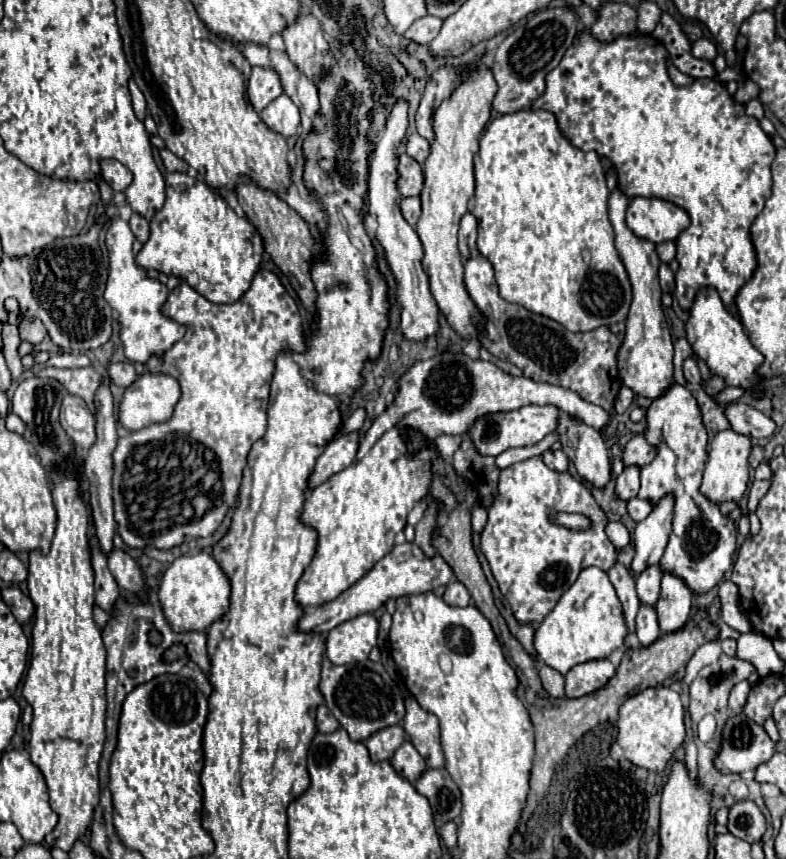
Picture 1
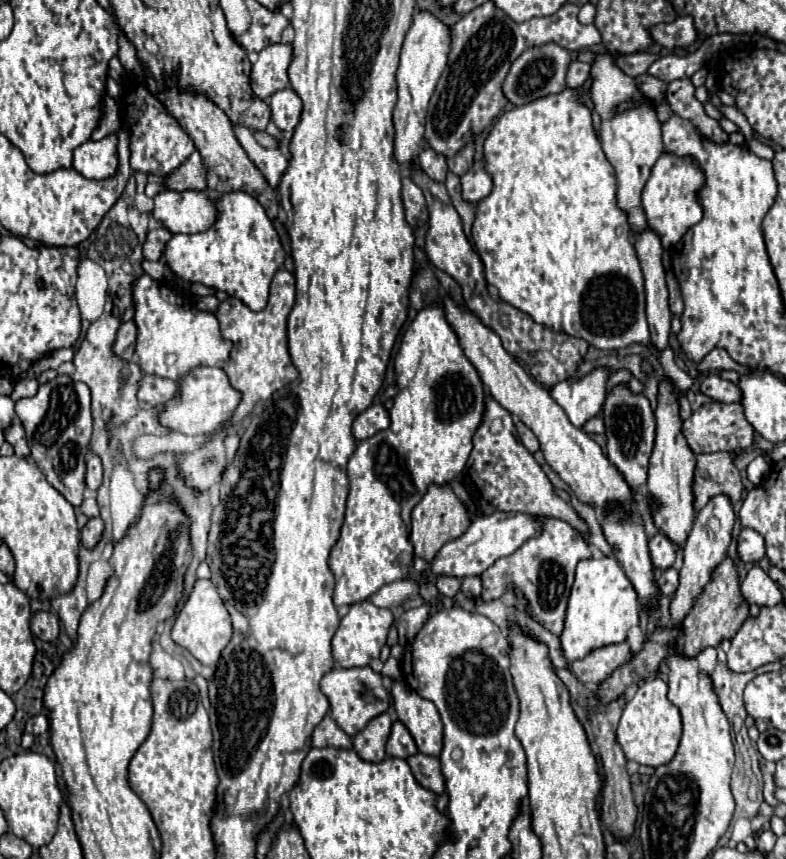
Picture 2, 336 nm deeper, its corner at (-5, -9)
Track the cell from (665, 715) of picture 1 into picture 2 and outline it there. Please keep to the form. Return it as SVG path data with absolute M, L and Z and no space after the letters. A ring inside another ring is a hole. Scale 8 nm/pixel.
M654 677L644 681L636 695L626 703L618 725L618 743L622 745L626 759L650 767L660 767L674 757L682 737L682 721L678 707L668 701L666 691L668 685L660 677Z

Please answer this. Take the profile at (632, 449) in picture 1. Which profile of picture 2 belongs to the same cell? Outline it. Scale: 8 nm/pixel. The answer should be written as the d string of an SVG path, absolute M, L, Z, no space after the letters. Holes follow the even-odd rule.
M704 403L698 411L694 411L684 421L684 437L690 445L690 449L698 453L714 453L714 451L726 451L732 459L738 457L744 449L748 449L754 443L754 427L744 417L744 407L740 403Z

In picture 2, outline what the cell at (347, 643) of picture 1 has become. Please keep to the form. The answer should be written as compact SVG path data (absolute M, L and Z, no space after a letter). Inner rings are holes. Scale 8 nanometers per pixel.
M370 601L354 603L348 615L342 617L338 631L332 637L332 655L342 667L366 667L372 659L380 657L382 647L386 645L388 629L394 623L390 609L382 609L372 605Z

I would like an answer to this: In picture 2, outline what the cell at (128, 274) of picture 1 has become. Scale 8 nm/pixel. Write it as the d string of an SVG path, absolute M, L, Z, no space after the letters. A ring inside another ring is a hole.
M142 275L134 285L134 307L134 321L140 329L136 357L144 373L180 381L194 367L214 367L228 361L232 343L222 339L216 315L194 305L186 307L184 301L166 283Z

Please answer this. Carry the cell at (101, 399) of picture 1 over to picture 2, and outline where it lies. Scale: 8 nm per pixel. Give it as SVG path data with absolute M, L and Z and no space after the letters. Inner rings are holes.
M134 321L122 323L116 339L116 353L120 353L124 359L132 359L134 349L136 349L136 337L138 337L138 327Z

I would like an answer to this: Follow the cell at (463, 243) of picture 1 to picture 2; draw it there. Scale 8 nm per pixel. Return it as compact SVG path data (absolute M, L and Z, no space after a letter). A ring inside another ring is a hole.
M474 161L468 173L462 177L462 197L478 203L492 191L492 177L486 171L484 161Z

